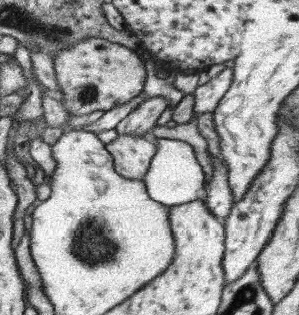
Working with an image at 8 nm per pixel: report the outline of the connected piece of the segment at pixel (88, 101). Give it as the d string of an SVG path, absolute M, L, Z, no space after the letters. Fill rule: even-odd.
M88 37L77 43L62 49L52 57L57 83L61 87L60 100L66 109L66 113L72 113L75 120L79 121L87 117L93 111L109 111L117 105L123 105L127 101L137 97L143 91L146 71L142 58L137 51L121 44L111 43L102 37Z

